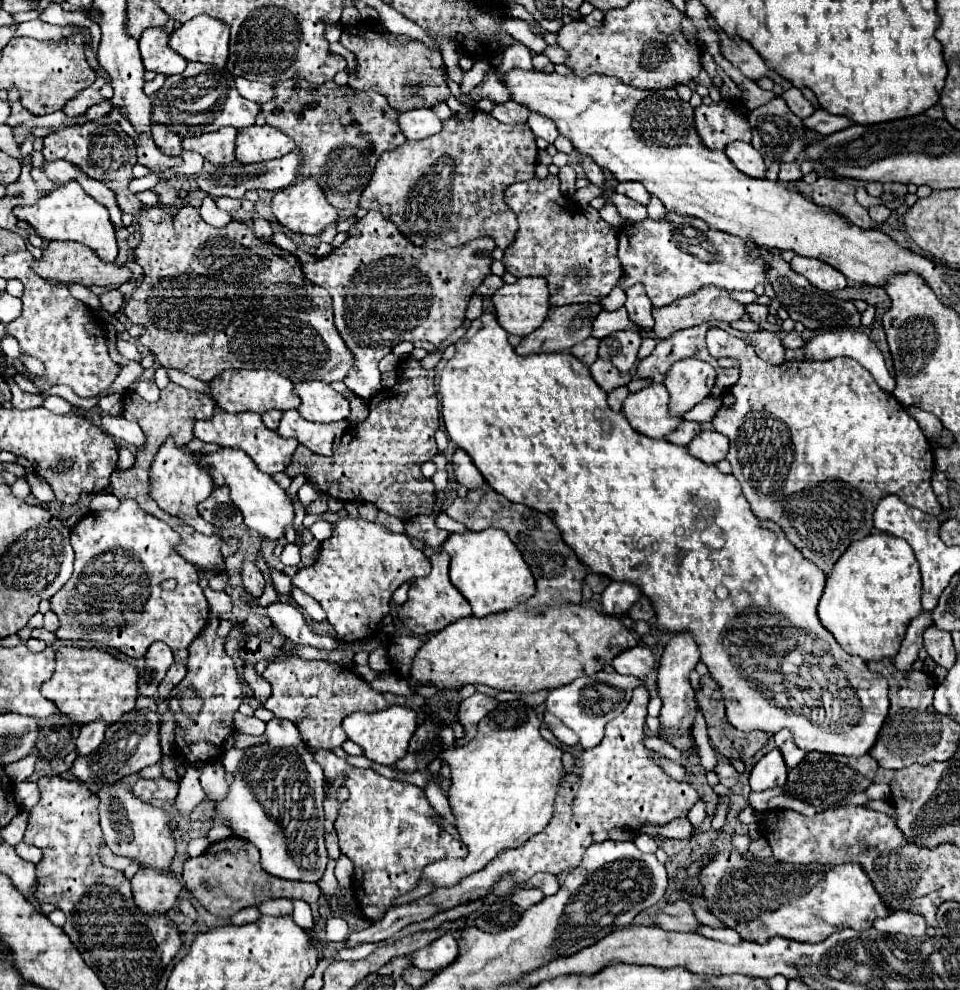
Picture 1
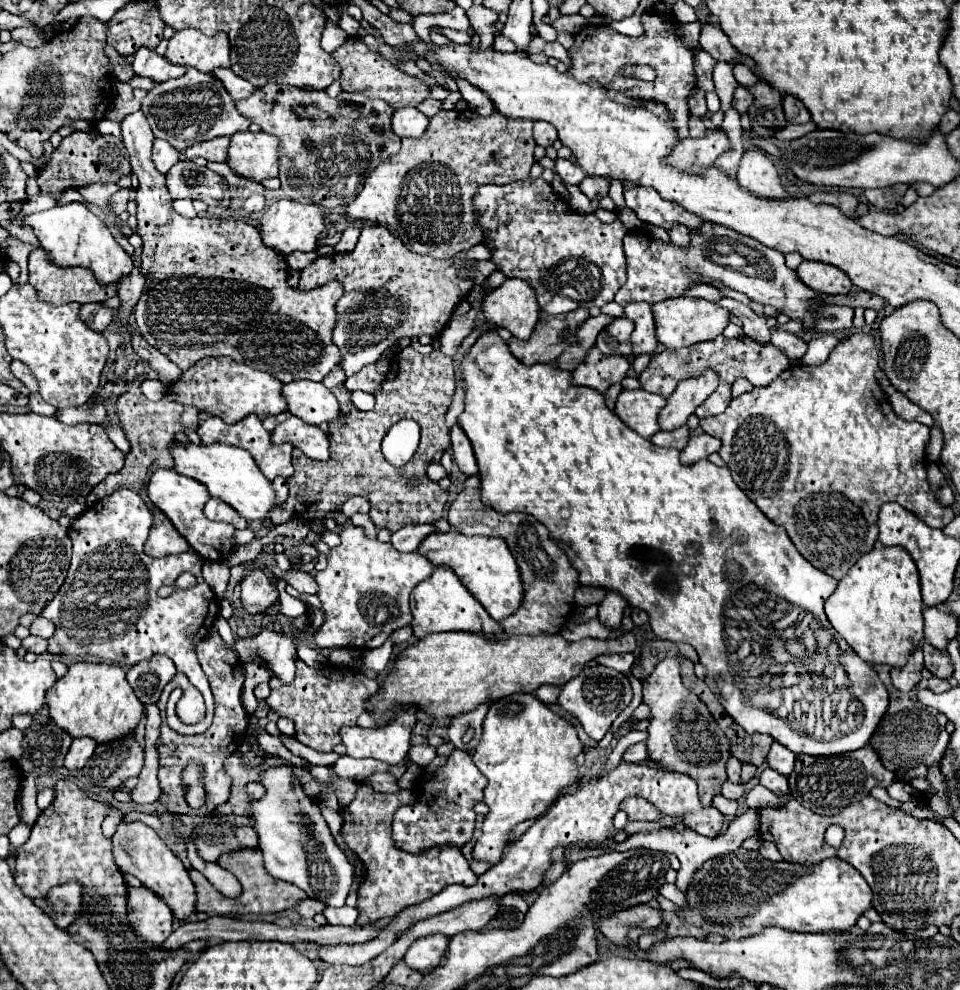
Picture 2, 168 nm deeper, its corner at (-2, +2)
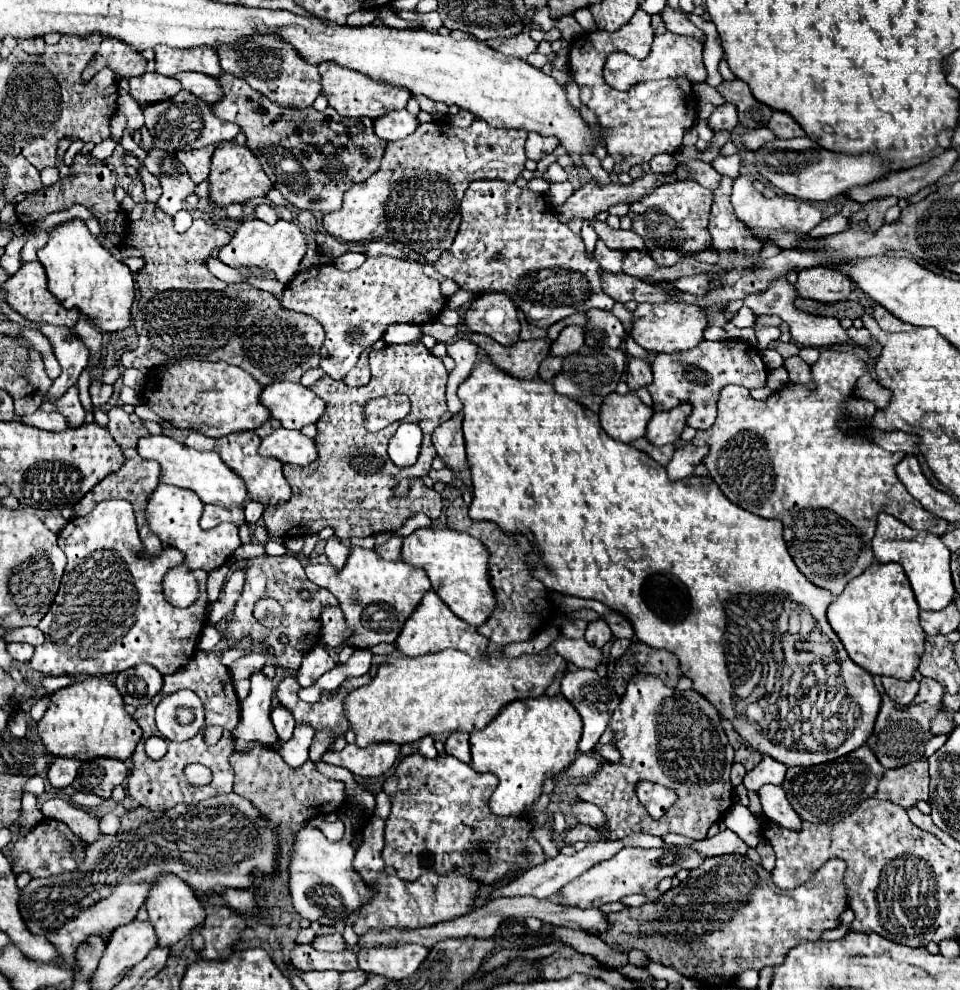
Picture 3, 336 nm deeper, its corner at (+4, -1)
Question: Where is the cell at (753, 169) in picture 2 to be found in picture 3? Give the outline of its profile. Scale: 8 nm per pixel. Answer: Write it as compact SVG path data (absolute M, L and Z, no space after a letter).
M741 174L733 182L731 204L733 204L733 212L735 212L737 220L741 220L749 228L749 234L755 240L765 244L773 232L781 232L781 230L783 232L809 232L811 228L815 228L823 220L823 214L813 204L807 204L803 200L782 200L783 198L789 198L786 195L765 198L761 192L757 192L753 188L753 182L755 180L753 180L751 174Z

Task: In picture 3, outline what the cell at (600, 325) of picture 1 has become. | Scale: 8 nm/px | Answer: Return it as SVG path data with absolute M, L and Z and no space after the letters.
M567 326L561 330L559 338L551 344L553 346L553 356L569 356L577 352L583 346L583 328L581 326Z

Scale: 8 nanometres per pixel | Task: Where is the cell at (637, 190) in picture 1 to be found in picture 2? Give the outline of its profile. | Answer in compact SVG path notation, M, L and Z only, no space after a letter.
M629 187L623 191L625 205L637 213L641 221L659 225L669 229L673 223L681 223L689 229L697 229L703 219L685 211L681 205L665 201L655 189L651 187Z

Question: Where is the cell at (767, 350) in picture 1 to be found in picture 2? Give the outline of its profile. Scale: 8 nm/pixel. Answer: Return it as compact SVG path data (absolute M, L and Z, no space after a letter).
M723 335L711 339L711 341L703 341L699 345L689 345L683 347L681 351L661 351L655 353L651 363L647 365L647 369L639 375L641 387L645 391L651 393L659 393L663 397L669 397L673 393L673 389L677 387L677 383L685 377L695 377L699 375L703 369L715 369L719 373L719 387L715 393L711 393L703 405L701 405L701 417L713 417L725 411L725 407L731 401L731 387L735 383L735 379L739 377L747 377L753 385L761 387L761 385L769 385L775 377L779 377L779 373L783 373L789 367L789 359L779 353L779 349L775 349L775 345L771 343L757 343L749 337L737 337L737 339L727 339Z

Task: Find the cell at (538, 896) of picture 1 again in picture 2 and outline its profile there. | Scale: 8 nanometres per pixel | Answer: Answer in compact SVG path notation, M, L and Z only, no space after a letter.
M508 893L500 897L500 903L506 907L514 907L525 914L528 911L528 904L519 893Z

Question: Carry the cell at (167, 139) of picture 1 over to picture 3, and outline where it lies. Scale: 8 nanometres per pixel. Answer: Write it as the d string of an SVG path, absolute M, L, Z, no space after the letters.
M145 168L139 170L139 176L141 176L143 184L145 184L145 200L147 200L147 202L157 202L159 196L161 196L159 180L157 180L153 174L149 174Z

